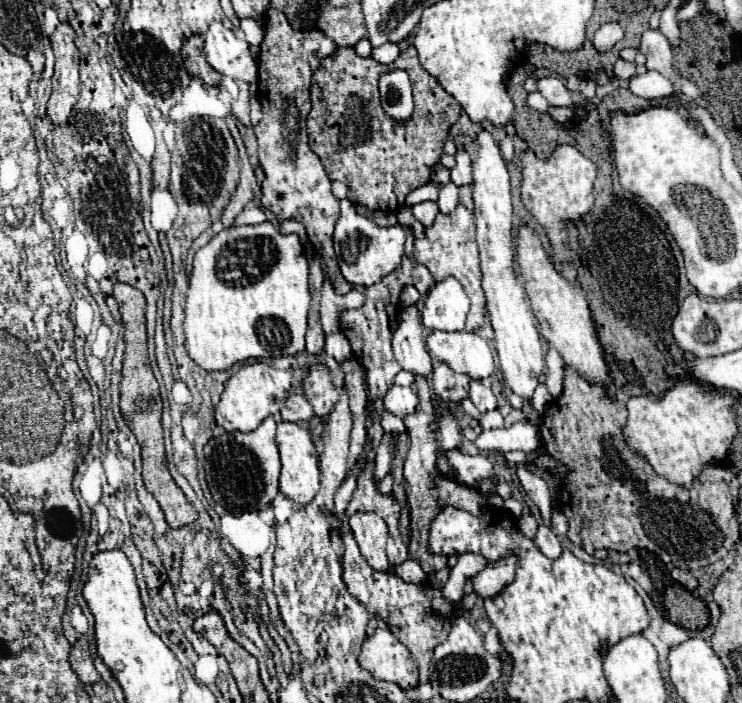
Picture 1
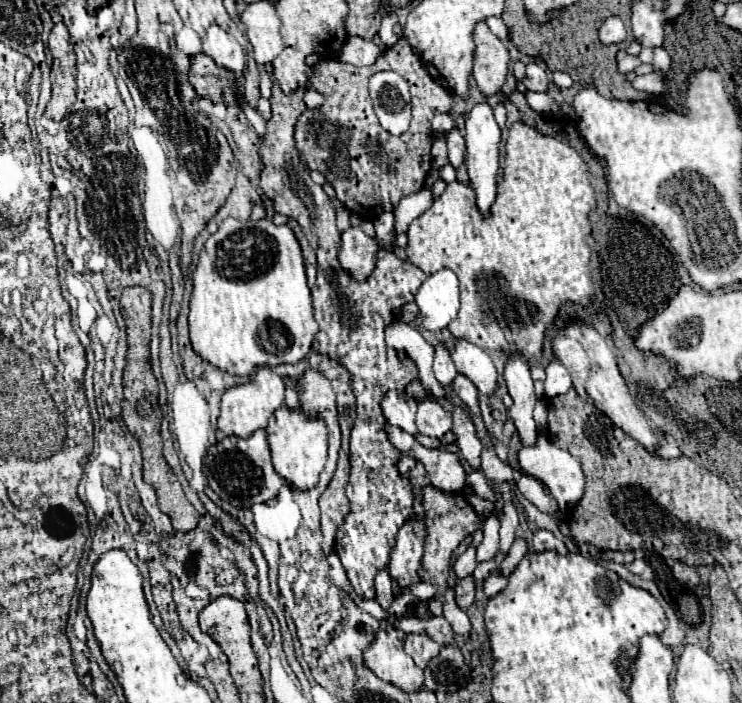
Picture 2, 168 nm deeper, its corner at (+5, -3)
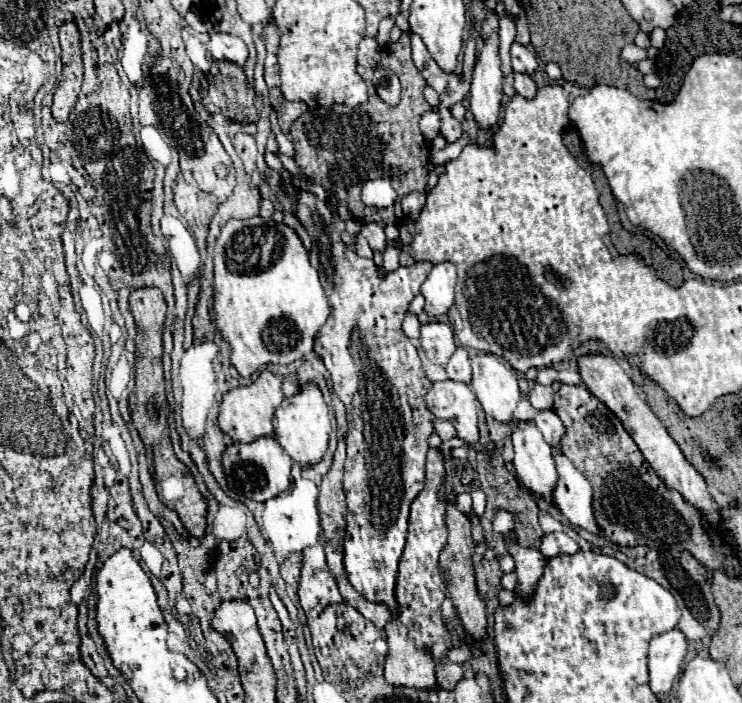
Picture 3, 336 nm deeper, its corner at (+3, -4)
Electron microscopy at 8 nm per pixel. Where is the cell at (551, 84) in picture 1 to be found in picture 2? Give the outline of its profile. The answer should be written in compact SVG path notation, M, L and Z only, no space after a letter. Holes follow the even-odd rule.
M530 63L530 65L526 65L526 75L524 75L522 83L530 91L546 91L550 79L542 67L538 67L536 63Z

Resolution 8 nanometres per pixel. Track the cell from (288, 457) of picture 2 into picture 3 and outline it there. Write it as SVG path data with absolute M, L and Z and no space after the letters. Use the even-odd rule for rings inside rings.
M306 384L296 396L286 398L276 408L272 422L274 422L274 440L284 448L284 452L292 458L292 462L306 468L306 466L314 466L322 460L322 456L328 448L332 424L328 418L328 406L316 384Z

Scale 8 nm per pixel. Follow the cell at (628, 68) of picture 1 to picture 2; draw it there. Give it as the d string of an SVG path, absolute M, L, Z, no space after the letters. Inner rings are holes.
M624 49L618 51L616 59L618 59L618 71L622 71L622 73L630 73L640 65L640 59L636 55L628 55Z

